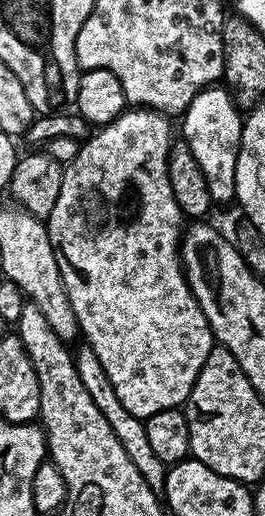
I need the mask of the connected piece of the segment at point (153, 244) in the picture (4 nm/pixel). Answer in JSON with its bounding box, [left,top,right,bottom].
[45,107,216,422]

